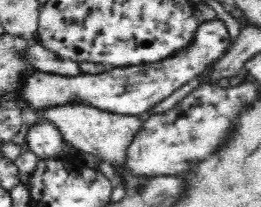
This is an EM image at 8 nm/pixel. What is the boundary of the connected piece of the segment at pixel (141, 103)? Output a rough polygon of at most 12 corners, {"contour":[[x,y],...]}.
{"contour":[[200,21],[162,61],[64,77],[38,71],[34,108],[76,98],[138,115],[223,57],[232,35]]}

